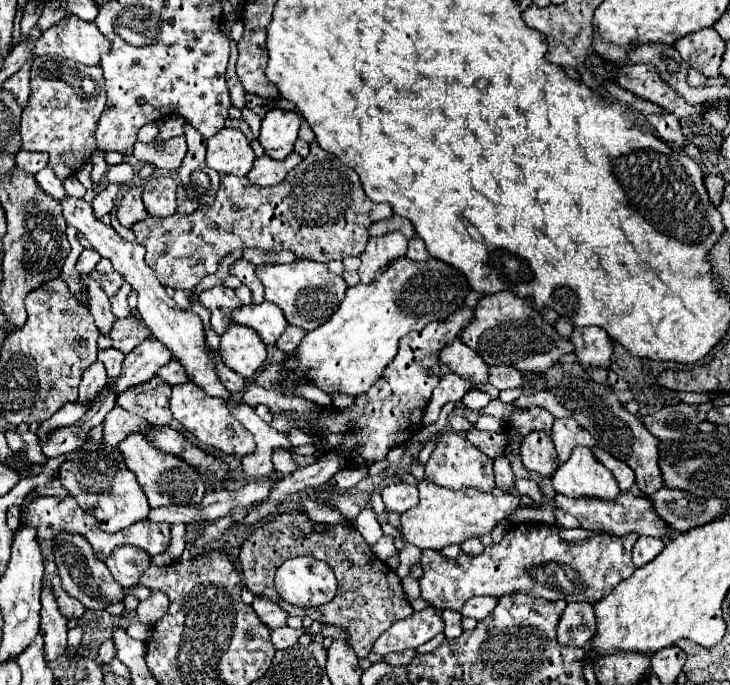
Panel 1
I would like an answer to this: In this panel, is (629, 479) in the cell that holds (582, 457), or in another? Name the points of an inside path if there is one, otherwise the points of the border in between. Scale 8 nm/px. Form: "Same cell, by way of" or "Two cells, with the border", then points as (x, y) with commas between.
Two cells, with the border (591, 449), (595, 458), (611, 471), (622, 493)

